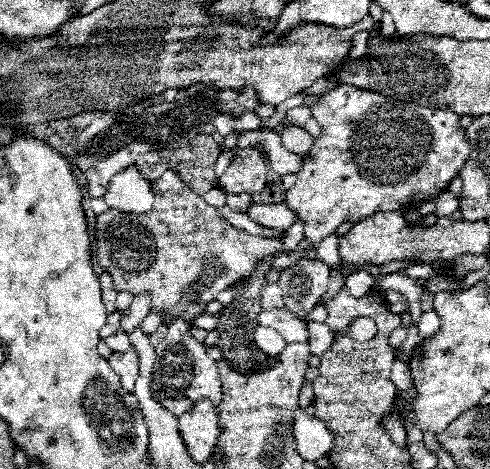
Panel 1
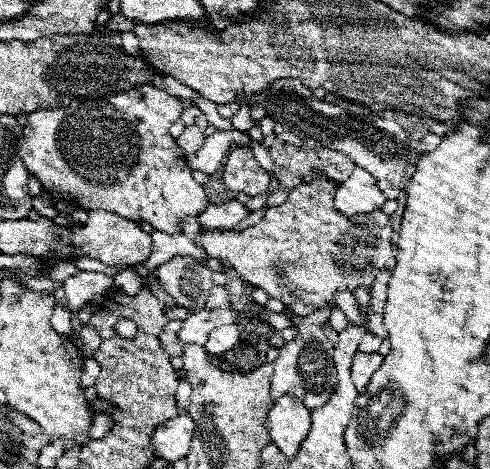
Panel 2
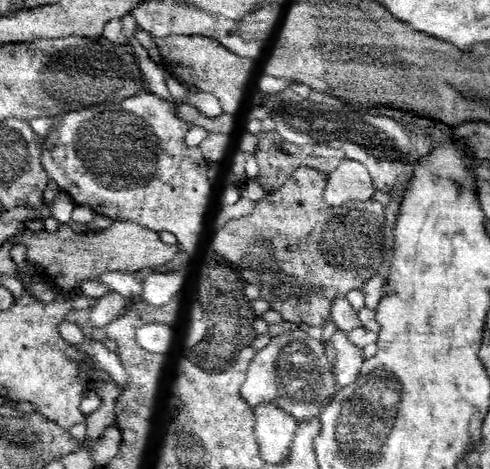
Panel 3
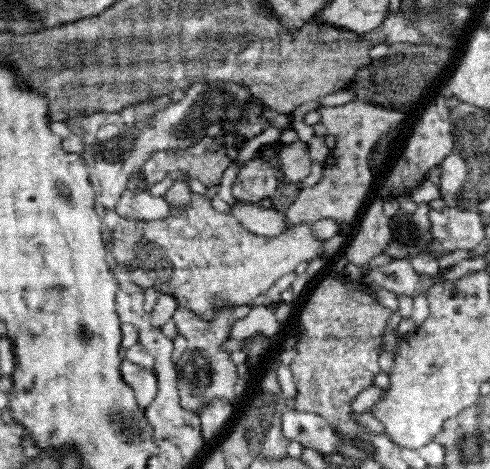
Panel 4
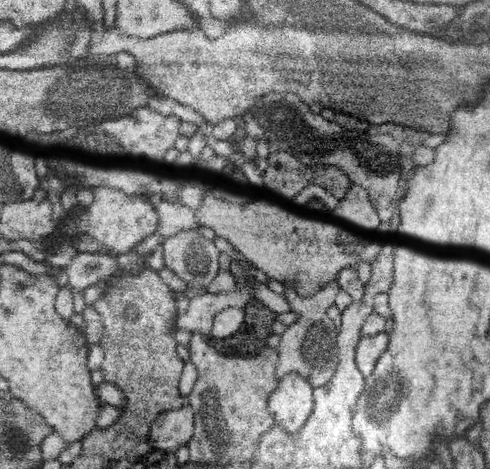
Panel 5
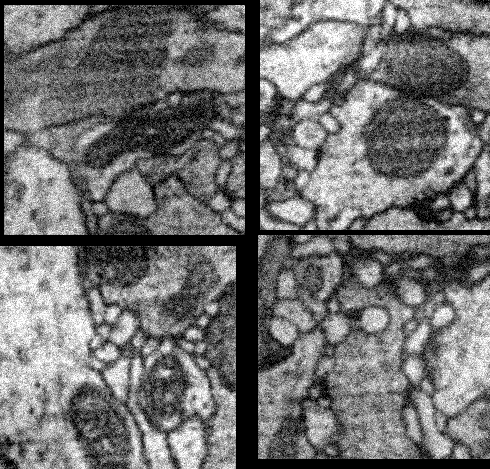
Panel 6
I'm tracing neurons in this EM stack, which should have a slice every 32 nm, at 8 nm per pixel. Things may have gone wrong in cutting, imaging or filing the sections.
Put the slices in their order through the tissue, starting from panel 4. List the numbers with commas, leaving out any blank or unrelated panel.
4, 5, 2, 1, 6, 3

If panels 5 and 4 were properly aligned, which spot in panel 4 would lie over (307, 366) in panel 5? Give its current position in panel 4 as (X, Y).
(206, 395)

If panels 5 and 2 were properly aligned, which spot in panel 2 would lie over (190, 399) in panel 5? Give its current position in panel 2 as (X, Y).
(187, 410)

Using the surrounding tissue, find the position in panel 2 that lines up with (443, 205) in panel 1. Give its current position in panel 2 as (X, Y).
(46, 205)

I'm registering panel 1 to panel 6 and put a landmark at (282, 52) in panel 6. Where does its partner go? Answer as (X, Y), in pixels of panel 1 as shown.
(268, 57)

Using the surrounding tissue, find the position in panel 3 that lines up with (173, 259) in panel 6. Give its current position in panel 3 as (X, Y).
(290, 242)

